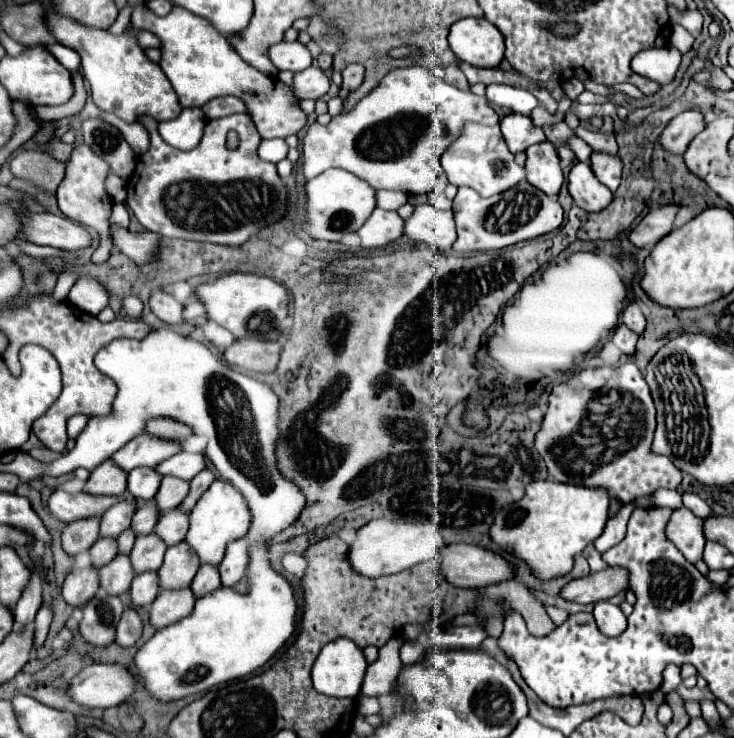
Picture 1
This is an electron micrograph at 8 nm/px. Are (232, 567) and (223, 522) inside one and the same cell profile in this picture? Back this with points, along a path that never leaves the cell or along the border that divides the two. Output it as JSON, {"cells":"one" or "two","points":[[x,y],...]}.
{"cells":"two","points":[[218,566],[221,564],[221,561],[225,556],[226,548],[233,541],[237,541],[237,539],[247,539]]}

